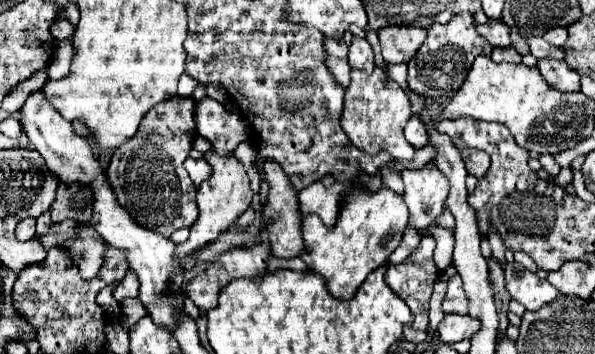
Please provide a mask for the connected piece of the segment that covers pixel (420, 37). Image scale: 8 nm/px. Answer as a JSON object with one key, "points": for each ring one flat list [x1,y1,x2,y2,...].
{"points":[[416,26,380,28,378,38,382,42,382,58,386,64,408,62,426,40,426,30]]}

